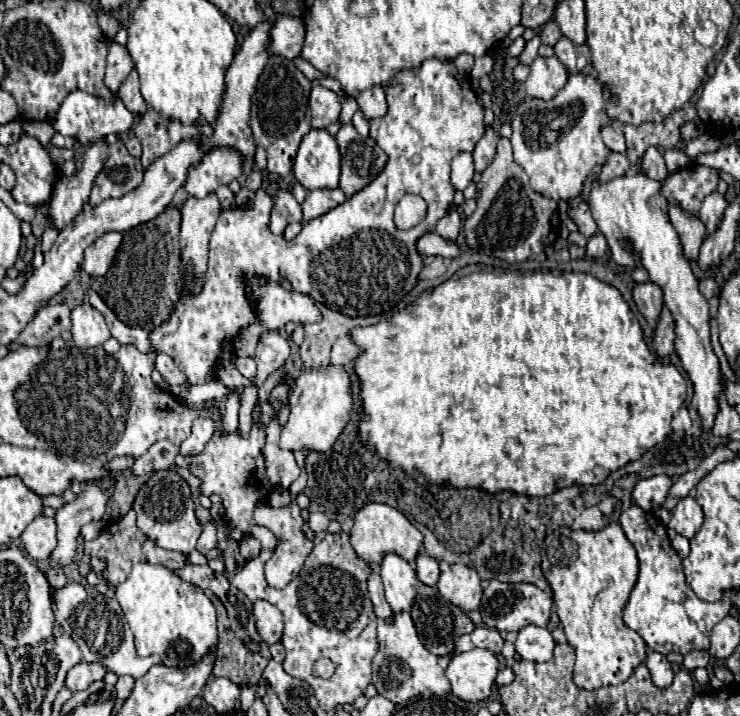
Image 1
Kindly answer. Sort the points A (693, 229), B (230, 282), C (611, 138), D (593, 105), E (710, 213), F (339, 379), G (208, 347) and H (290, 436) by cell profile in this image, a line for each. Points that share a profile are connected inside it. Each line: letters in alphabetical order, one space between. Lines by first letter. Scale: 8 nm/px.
A
B G
C
D
E
F H

